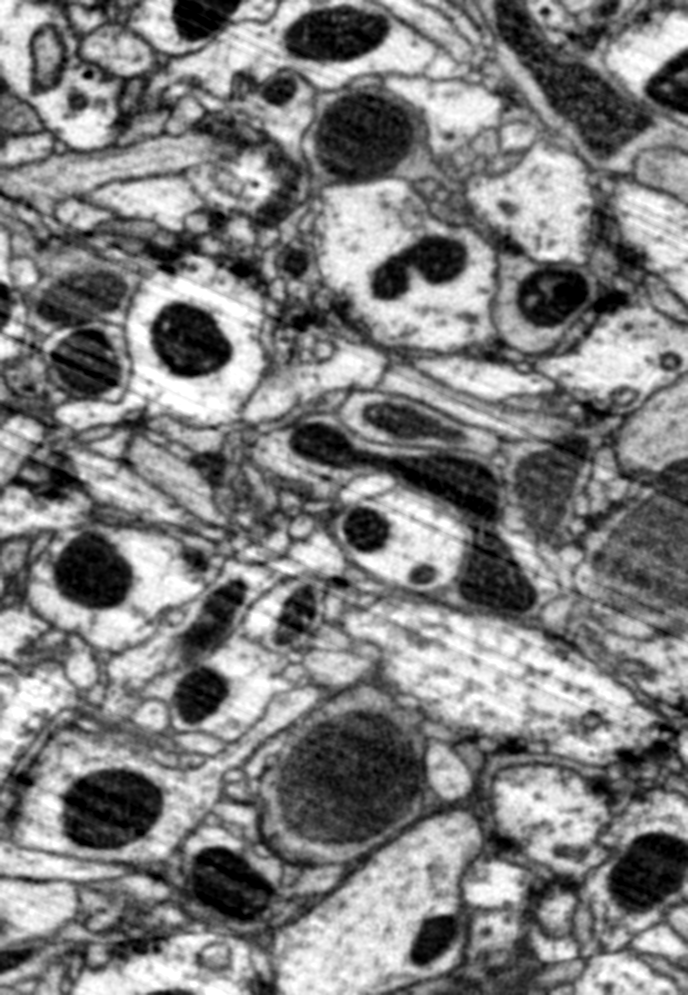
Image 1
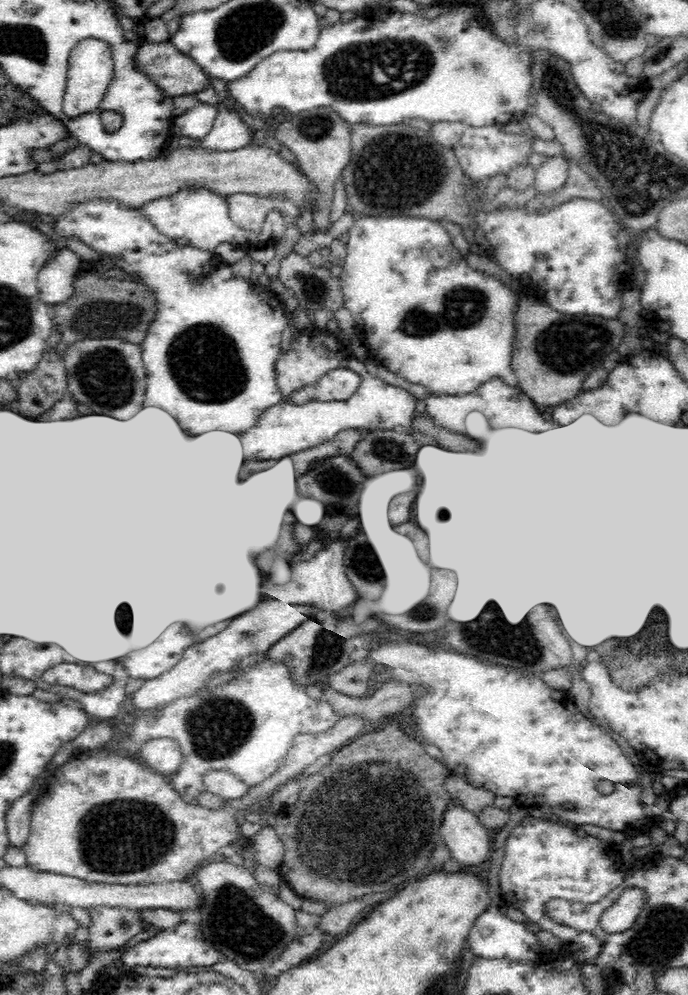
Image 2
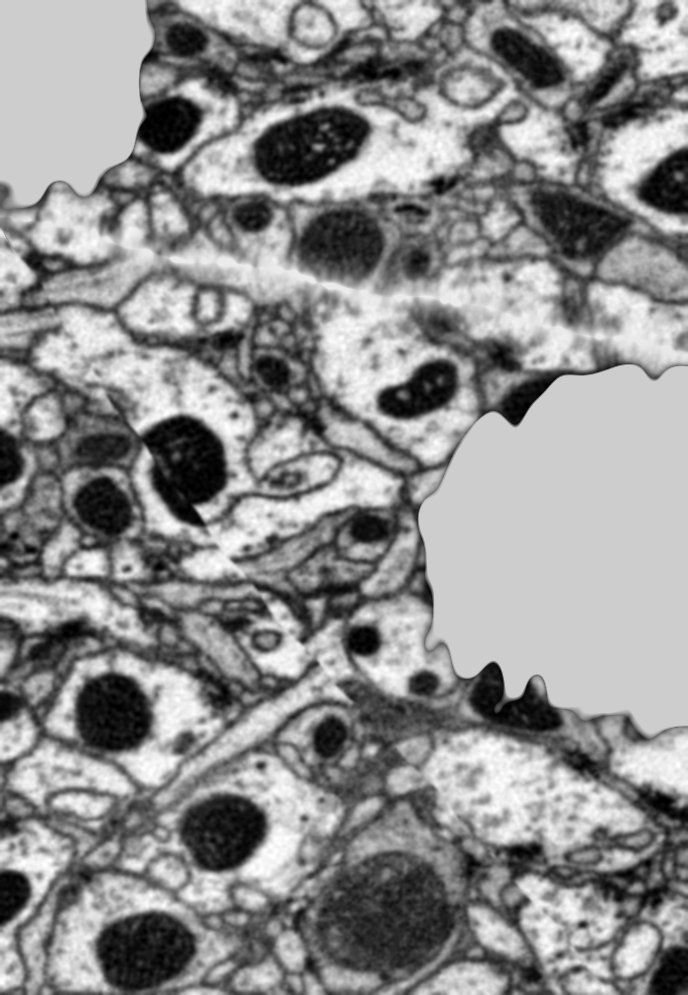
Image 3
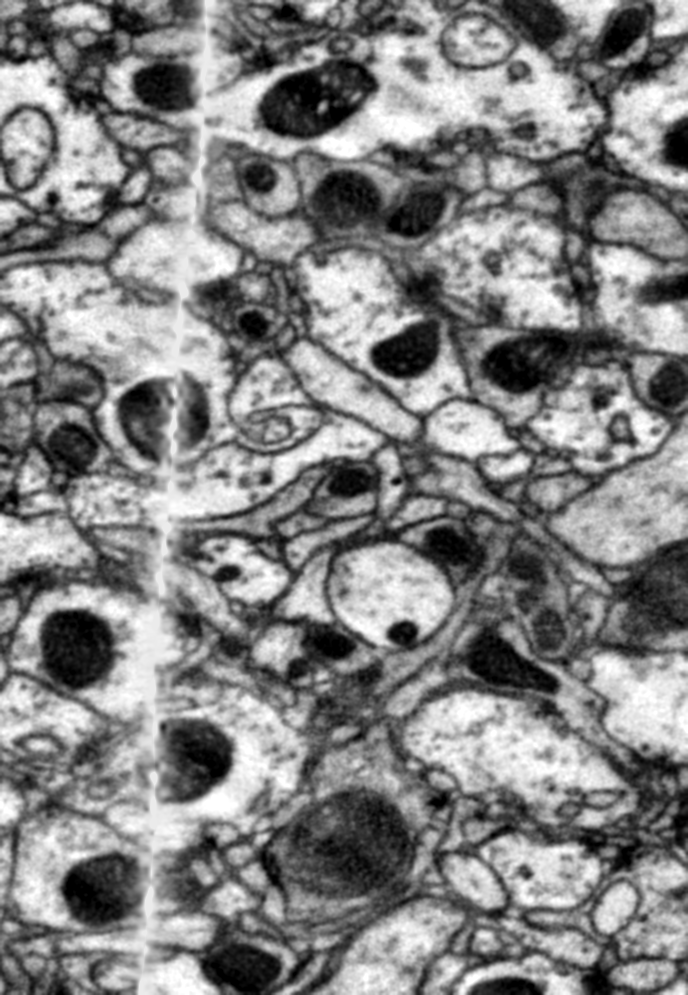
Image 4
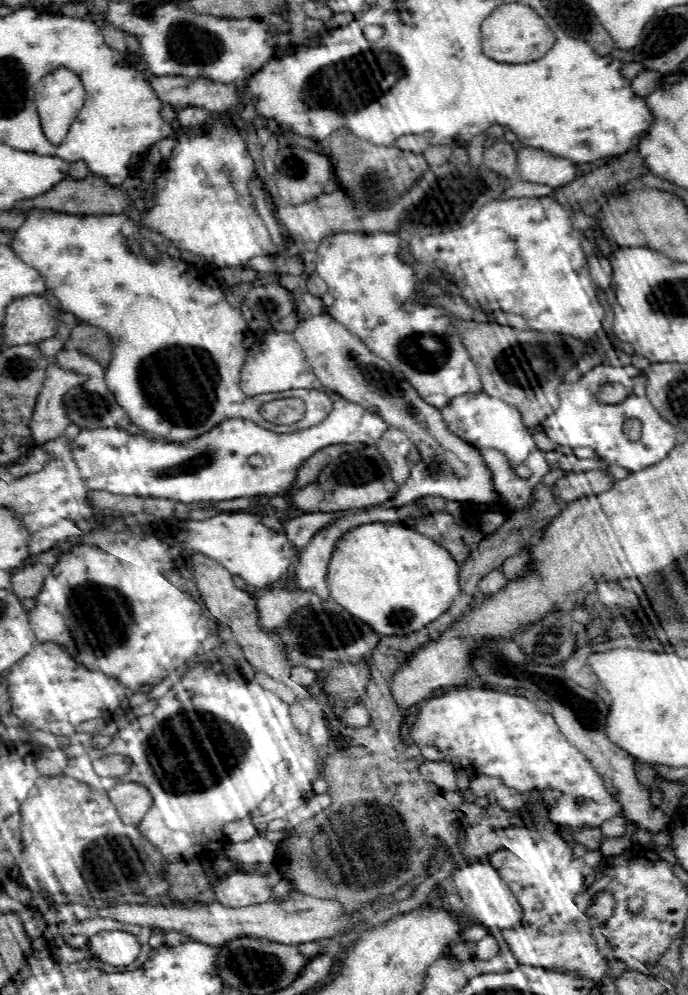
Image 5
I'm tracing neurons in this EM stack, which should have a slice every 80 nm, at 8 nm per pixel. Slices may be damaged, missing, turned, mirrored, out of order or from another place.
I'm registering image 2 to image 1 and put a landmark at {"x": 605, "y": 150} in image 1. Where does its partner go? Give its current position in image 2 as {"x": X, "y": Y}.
{"x": 637, "y": 205}

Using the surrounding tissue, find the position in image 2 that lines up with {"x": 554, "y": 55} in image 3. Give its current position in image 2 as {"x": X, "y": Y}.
{"x": 631, "y": 2}

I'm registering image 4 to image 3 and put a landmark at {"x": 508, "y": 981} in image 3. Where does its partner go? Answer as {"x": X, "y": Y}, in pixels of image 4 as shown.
{"x": 470, "y": 916}

